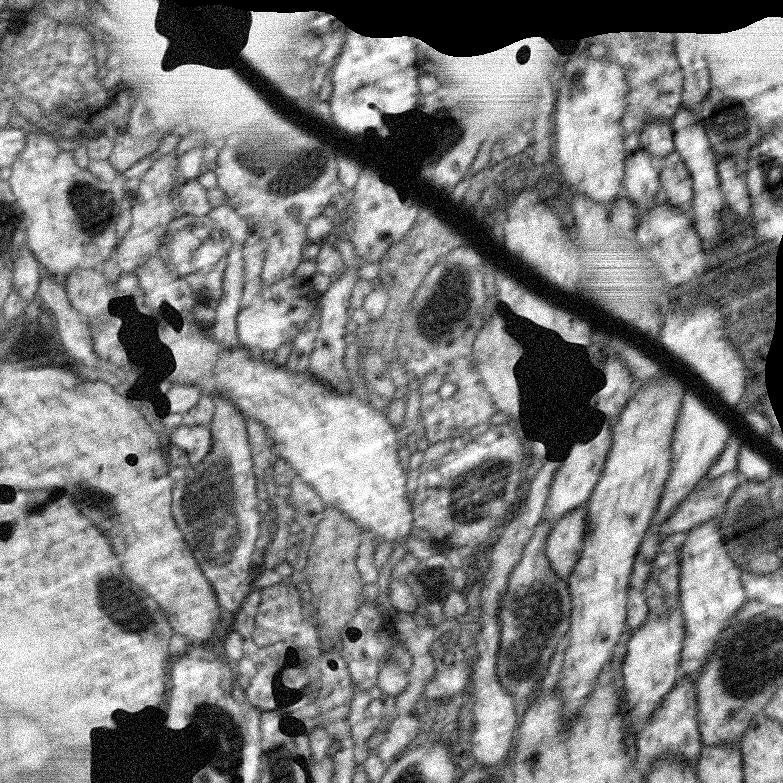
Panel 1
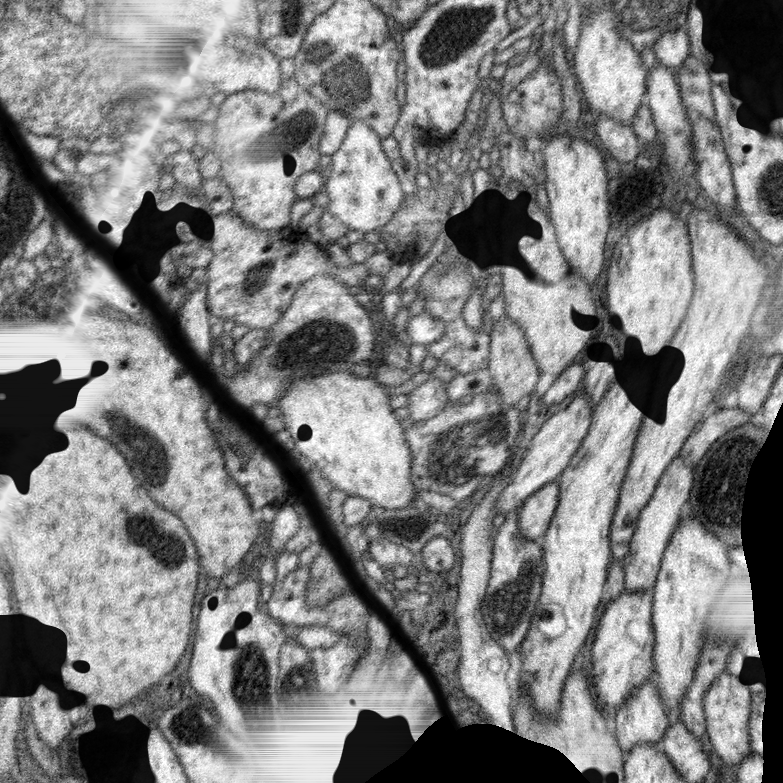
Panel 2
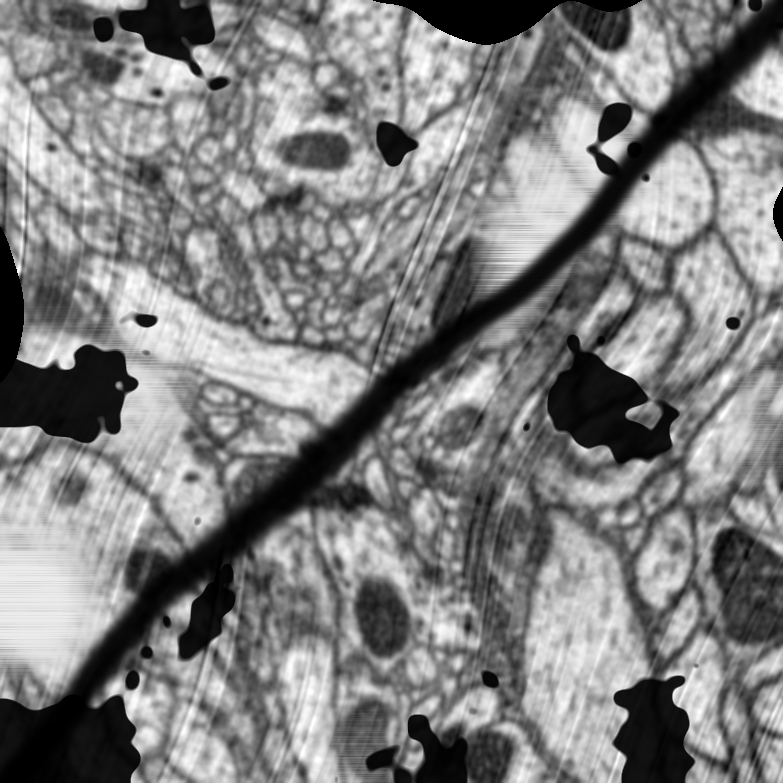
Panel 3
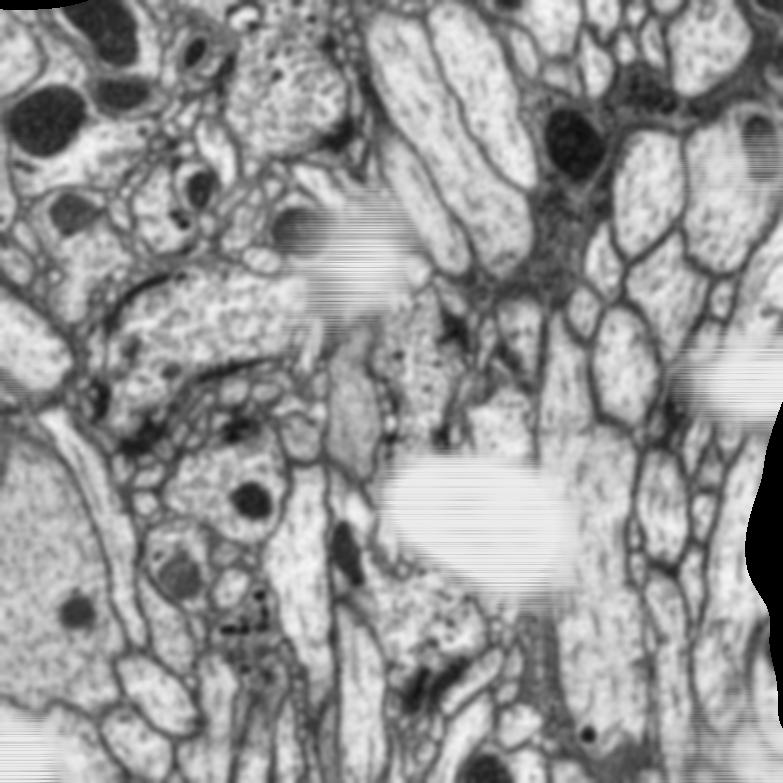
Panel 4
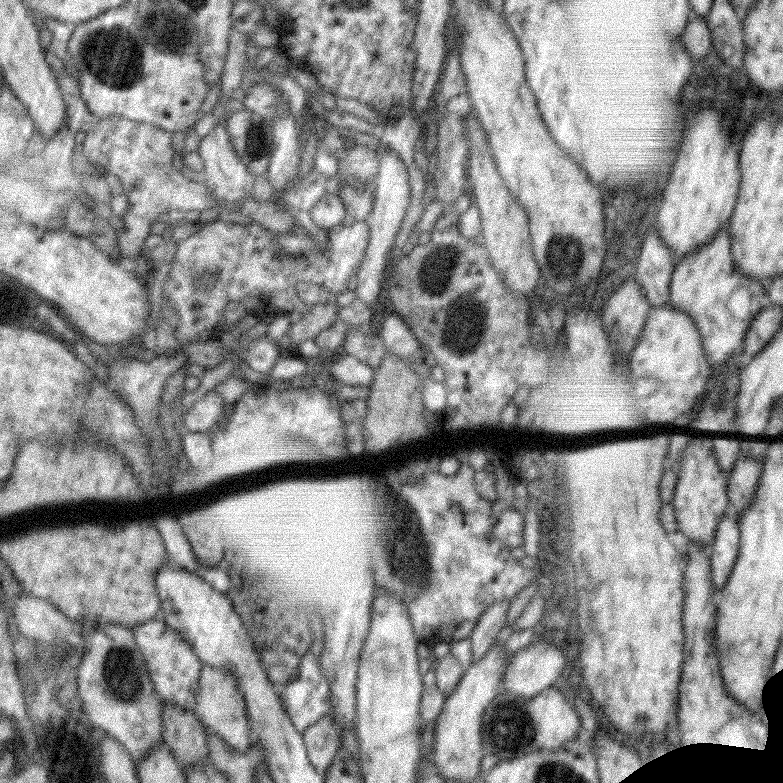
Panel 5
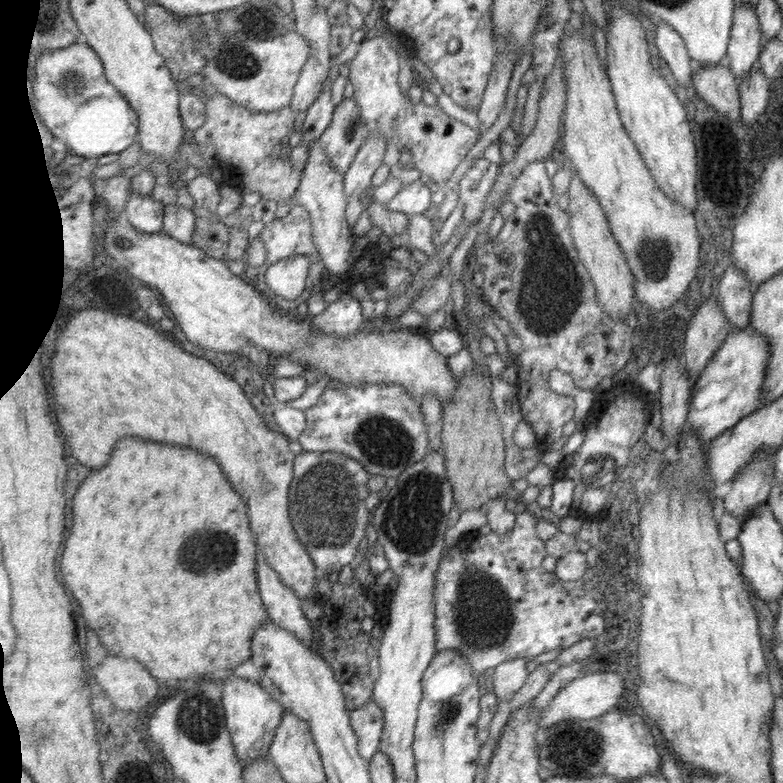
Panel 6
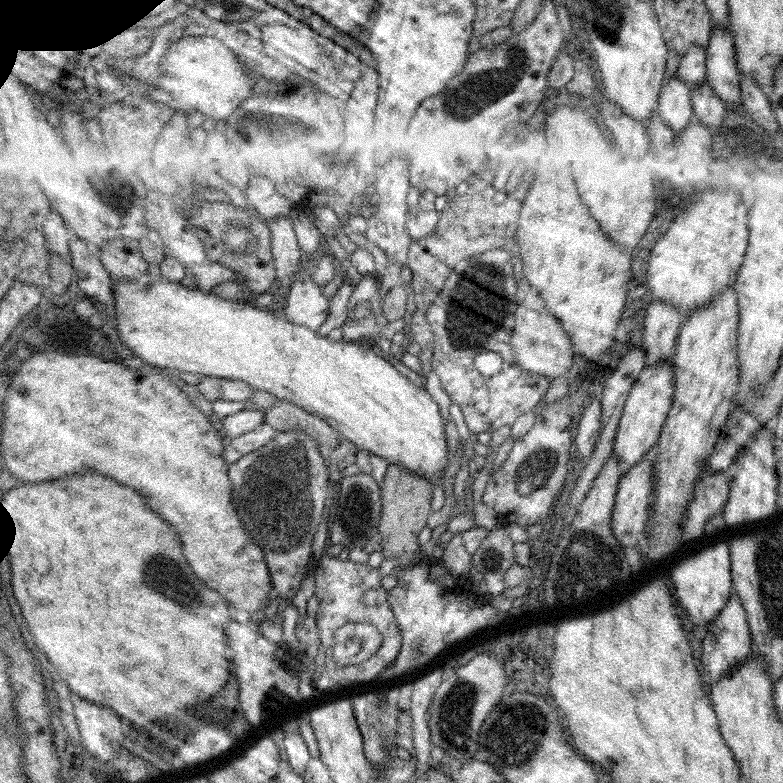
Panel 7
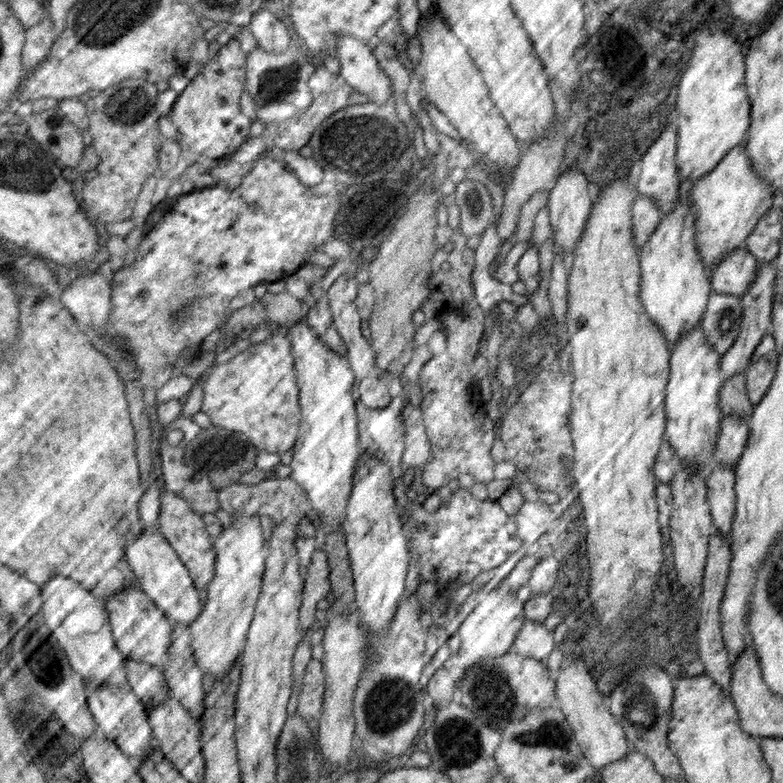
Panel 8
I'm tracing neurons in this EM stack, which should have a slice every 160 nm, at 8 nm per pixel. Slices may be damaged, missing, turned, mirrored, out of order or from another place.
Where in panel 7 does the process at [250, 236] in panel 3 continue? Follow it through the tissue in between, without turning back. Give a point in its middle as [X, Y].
[306, 307]

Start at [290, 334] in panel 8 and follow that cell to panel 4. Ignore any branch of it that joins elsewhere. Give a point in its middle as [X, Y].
[294, 561]

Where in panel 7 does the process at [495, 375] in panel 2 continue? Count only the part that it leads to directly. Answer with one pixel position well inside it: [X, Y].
[541, 348]

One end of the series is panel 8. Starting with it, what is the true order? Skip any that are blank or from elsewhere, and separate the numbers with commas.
8, 4, 5, 6, 3, 7, 1, 2

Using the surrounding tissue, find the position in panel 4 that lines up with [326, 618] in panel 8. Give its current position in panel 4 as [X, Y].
[308, 704]

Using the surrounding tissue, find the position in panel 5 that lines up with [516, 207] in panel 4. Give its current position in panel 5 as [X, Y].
[575, 172]

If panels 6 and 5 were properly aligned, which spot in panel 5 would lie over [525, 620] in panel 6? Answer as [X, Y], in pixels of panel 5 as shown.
[460, 594]

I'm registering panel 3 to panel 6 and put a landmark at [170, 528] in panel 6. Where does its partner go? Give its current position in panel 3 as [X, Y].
[78, 527]

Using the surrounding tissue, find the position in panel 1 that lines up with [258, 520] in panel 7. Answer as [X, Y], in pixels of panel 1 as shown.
[190, 536]

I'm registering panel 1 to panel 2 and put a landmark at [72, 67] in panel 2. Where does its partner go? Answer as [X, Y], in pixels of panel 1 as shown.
[82, 80]

